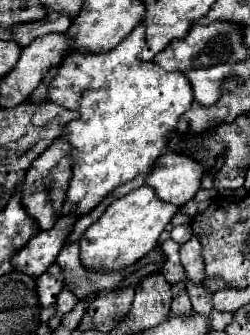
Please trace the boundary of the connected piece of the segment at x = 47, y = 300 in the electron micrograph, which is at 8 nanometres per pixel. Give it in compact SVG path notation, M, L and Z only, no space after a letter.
M52 264L40 278L38 278L38 298L42 306L50 306L56 302L56 296L60 294L64 286L64 272L58 264Z

